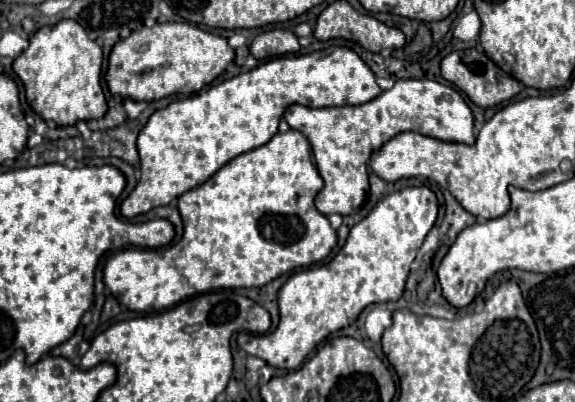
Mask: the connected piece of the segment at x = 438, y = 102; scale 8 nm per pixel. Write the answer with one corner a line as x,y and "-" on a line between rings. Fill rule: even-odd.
398,80
394,88
362,106
342,108
308,108
292,104
284,112
290,128
302,132
312,146
316,168
324,180
324,188
316,196
316,208
322,214
352,214
362,206
368,194
366,162
396,134
412,130
446,142
474,144
474,116
466,100
452,86
432,80

